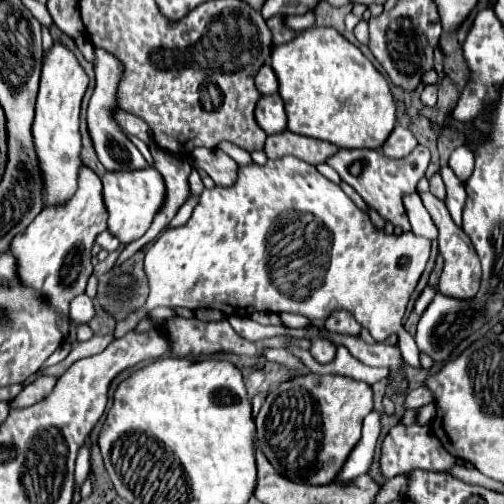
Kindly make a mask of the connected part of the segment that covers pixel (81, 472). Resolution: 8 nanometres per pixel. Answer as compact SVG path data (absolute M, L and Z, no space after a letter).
M83 445L83 447L79 449L79 455L77 455L76 459L74 473L75 483L77 483L77 485L83 485L87 473L89 473L89 449Z

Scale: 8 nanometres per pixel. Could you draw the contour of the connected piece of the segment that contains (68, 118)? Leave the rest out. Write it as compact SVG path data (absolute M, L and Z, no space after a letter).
M55 43L43 61L39 95L33 119L33 145L39 157L39 169L43 175L45 207L65 205L77 191L77 175L81 169L81 135L79 135L79 107L87 89L87 75L75 55L65 45Z

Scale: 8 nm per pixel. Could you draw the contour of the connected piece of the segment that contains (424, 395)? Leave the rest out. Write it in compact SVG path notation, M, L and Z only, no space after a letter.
M419 387L419 389L415 389L413 393L407 393L407 399L405 399L405 411L423 407L423 405L427 405L427 403L431 403L431 393L429 393L425 387Z

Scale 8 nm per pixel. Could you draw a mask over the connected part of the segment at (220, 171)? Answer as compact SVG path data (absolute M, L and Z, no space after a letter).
M198 147L191 152L190 162L197 169L205 169L219 187L229 187L237 179L237 163L221 149Z

